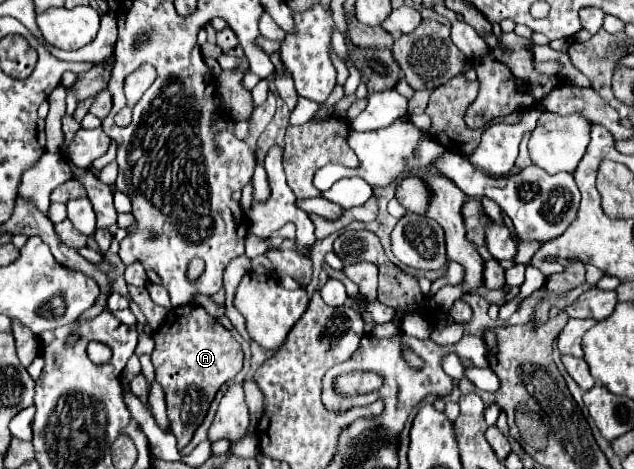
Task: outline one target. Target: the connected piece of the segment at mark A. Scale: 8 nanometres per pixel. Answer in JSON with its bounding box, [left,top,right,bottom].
[151,303,243,449]

